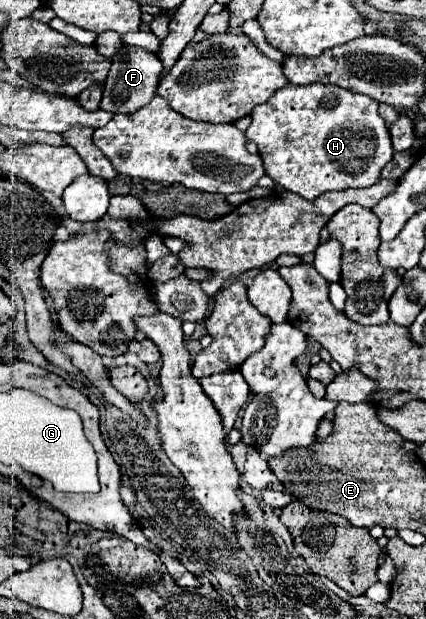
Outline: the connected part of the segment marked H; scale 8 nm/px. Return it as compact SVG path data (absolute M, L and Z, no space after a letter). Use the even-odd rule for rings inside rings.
M287 85L277 91L267 103L257 105L251 113L251 125L245 137L259 147L265 173L283 189L289 189L307 201L327 193L343 189L365 189L379 181L381 169L393 157L391 135L387 123L377 113L377 101L367 95L351 93L335 85Z

